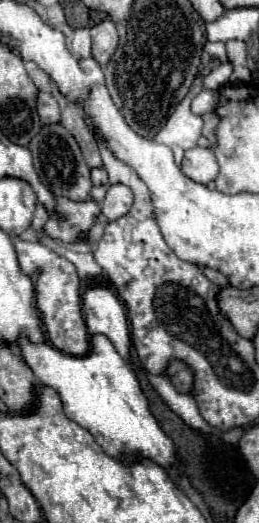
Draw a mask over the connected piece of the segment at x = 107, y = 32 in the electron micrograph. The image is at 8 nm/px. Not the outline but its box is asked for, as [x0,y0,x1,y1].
[92,20,118,66]

